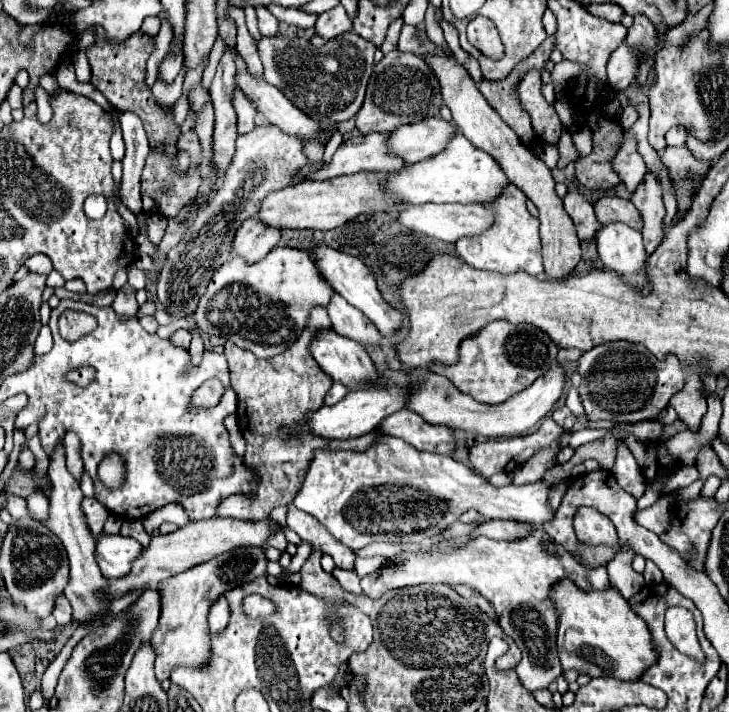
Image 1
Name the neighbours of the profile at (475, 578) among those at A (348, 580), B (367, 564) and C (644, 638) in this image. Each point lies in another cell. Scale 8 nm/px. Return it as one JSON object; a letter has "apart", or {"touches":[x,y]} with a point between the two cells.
{"A":{"touches":[360,585]},"B":{"touches":[378,569]},"C":{"touches":[558,614]}}

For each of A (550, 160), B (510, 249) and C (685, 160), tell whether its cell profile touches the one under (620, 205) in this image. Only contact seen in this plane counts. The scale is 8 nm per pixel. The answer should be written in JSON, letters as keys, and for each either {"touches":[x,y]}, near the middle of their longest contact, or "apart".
{"A":"apart","B":"apart","C":"apart"}

